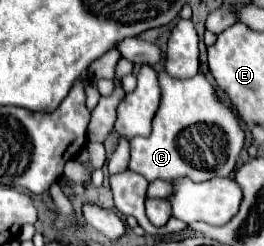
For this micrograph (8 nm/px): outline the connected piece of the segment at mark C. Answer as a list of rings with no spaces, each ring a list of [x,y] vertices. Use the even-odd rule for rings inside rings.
[[[166,71],[158,73],[162,91],[160,107],[152,119],[152,133],[130,141],[130,171],[142,175],[146,181],[188,177],[192,181],[208,181],[212,177],[228,177],[244,149],[244,129],[238,115],[220,101],[216,89],[198,73],[190,79],[170,77]],[[212,127],[214,127],[214,157],[212,157]]]

